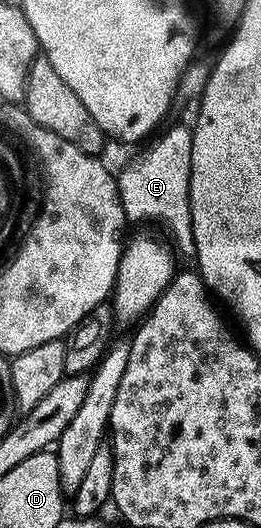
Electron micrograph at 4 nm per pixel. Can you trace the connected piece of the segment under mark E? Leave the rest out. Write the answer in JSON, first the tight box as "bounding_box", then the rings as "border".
{"bounding_box":[117,125,195,256],"border":[[[190,125],[171,127],[140,158],[133,159],[117,174],[124,219],[128,223],[156,222],[164,230],[162,233],[169,239],[170,245],[178,253],[180,250],[187,256],[195,253],[191,215],[191,161],[193,160],[191,132]]]}

